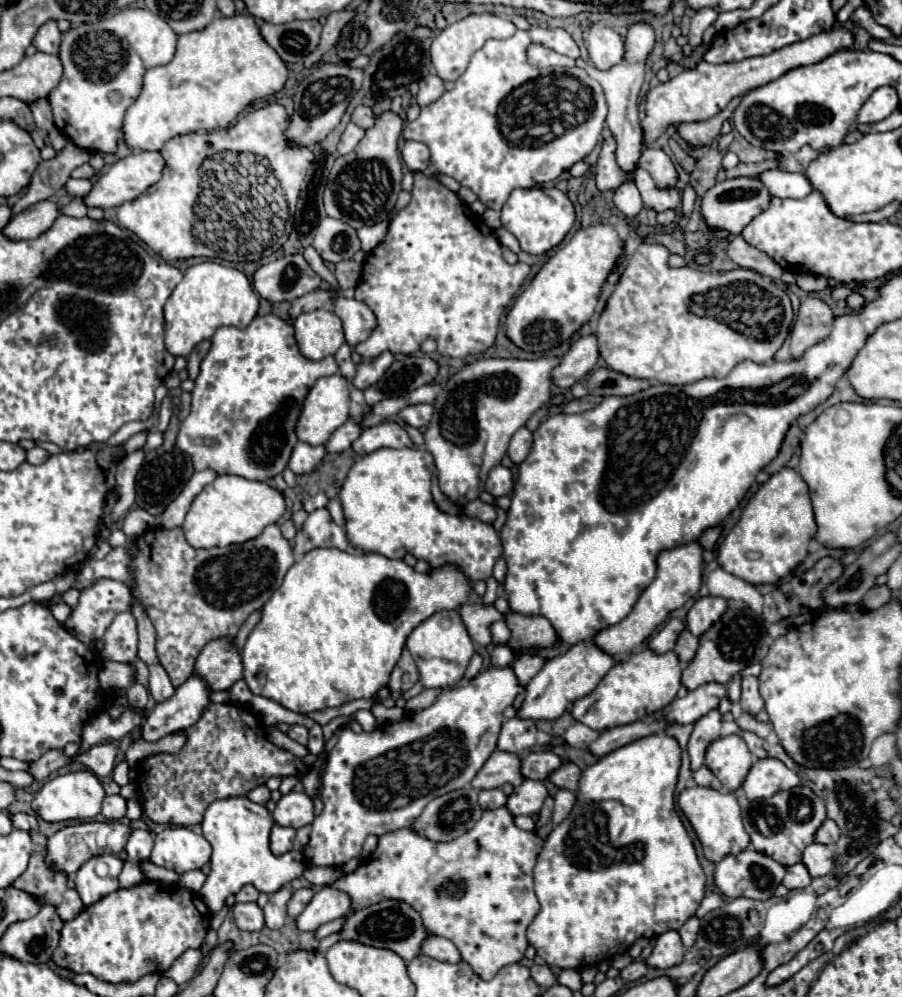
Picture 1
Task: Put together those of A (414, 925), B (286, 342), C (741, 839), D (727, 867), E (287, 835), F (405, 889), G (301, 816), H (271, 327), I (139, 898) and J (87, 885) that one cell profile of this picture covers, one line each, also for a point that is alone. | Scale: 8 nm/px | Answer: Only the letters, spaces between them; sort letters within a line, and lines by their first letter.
A
B H
C
D
E
F
G
I
J

